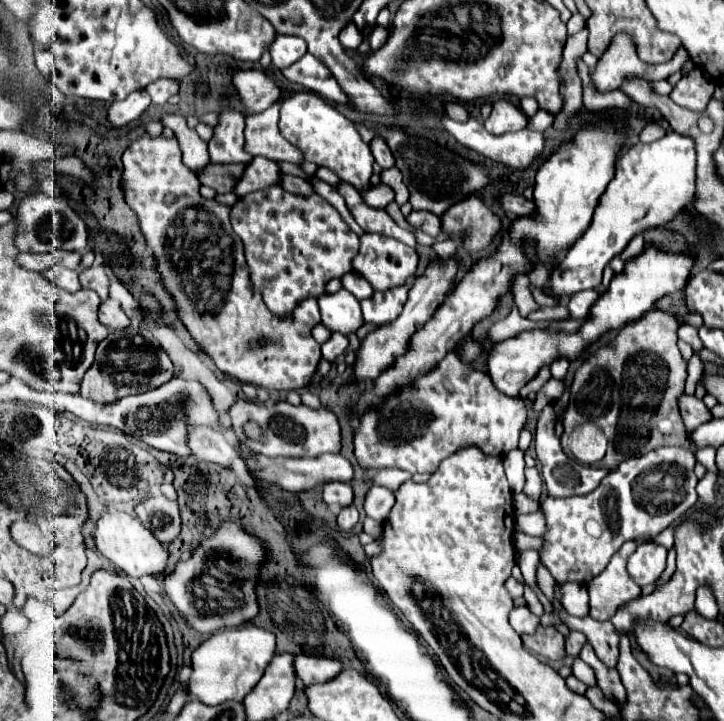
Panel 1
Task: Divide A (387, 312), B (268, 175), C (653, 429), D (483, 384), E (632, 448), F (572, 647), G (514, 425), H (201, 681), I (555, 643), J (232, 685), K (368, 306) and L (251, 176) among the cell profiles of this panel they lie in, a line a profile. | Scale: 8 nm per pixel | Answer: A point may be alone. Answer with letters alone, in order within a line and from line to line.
A K
B L
C E
D G
F
H J
I

